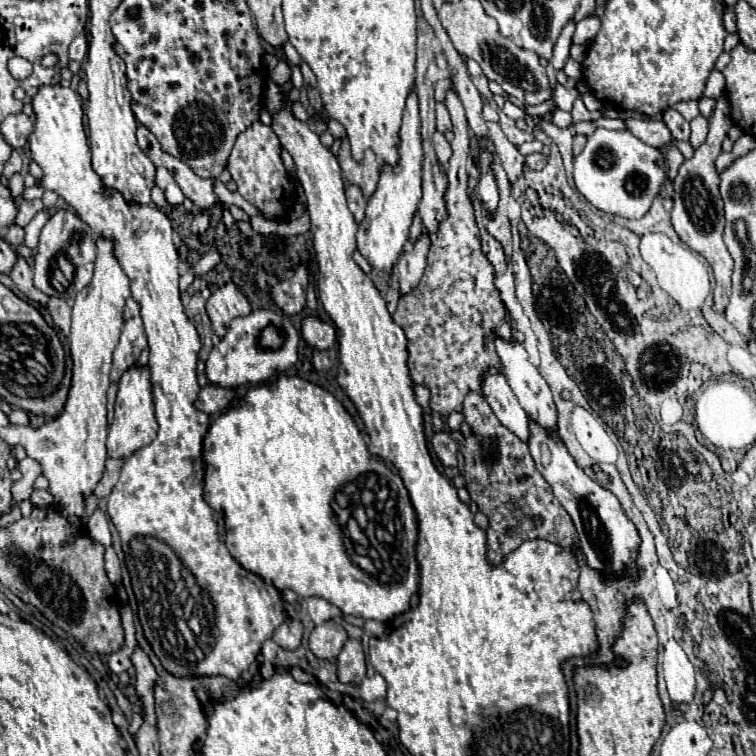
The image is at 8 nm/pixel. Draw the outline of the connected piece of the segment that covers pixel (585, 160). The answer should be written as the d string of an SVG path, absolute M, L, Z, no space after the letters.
M596 129L582 153L574 159L576 189L600 211L626 219L640 219L650 211L666 179L666 159L660 149L642 143L628 129L608 131Z

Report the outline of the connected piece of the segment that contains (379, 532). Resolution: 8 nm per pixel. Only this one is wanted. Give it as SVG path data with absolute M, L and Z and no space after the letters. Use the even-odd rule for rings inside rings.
M280 375L272 385L262 385L262 387L250 389L238 407L224 411L210 425L210 429L204 437L204 465L206 465L204 499L214 511L220 511L224 515L226 547L228 547L230 555L236 557L236 561L246 571L256 573L266 583L272 583L278 591L292 589L298 597L322 597L328 603L336 605L344 615L376 619L376 621L386 623L390 619L394 619L396 615L402 615L410 609L410 599L418 593L418 583L420 583L420 571L418 571L418 561L416 561L418 521L414 515L414 507L410 503L410 495L408 495L398 471L390 463L382 461L380 457L374 457L368 451L364 437L362 437L360 429L356 427L354 419L350 417L350 413L325 388L312 385L310 381L304 381L300 377ZM352 523L364 523L364 543L362 545L356 541L358 537L352 537L352 533L350 533L350 529L354 529Z

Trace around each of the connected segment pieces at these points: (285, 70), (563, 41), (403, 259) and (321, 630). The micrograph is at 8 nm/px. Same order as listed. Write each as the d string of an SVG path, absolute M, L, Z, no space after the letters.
M278 61L276 69L272 71L272 79L278 83L278 85L284 85L288 79L290 79L290 67L286 61Z
M570 19L570 21L564 25L564 29L562 29L562 33L560 33L560 37L558 37L556 45L554 45L552 67L554 67L556 71L560 71L560 69L564 67L564 63L566 63L566 59L568 59L568 51L570 51L570 45L572 45L574 29L576 29L576 23L574 23L574 19Z
M422 233L414 243L410 253L402 253L396 265L396 277L400 283L400 295L408 295L412 289L418 287L420 277L426 269L426 255L430 247L430 237Z
M326 621L318 627L314 627L314 631L310 633L310 639L308 639L308 647L318 659L336 663L338 653L342 651L346 639L348 639L348 635L338 623Z

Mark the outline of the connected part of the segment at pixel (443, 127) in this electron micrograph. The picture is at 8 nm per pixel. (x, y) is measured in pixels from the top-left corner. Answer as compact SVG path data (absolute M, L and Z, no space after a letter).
M436 103L436 129L440 133L452 130L450 114L444 103Z

